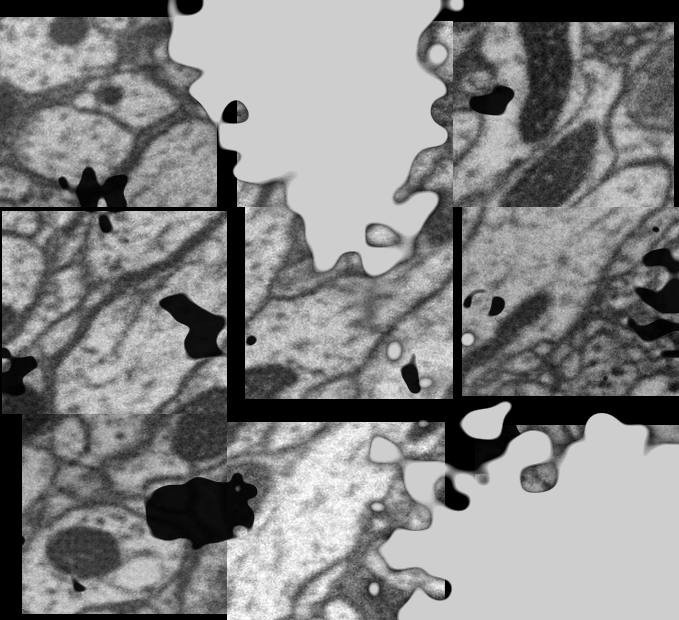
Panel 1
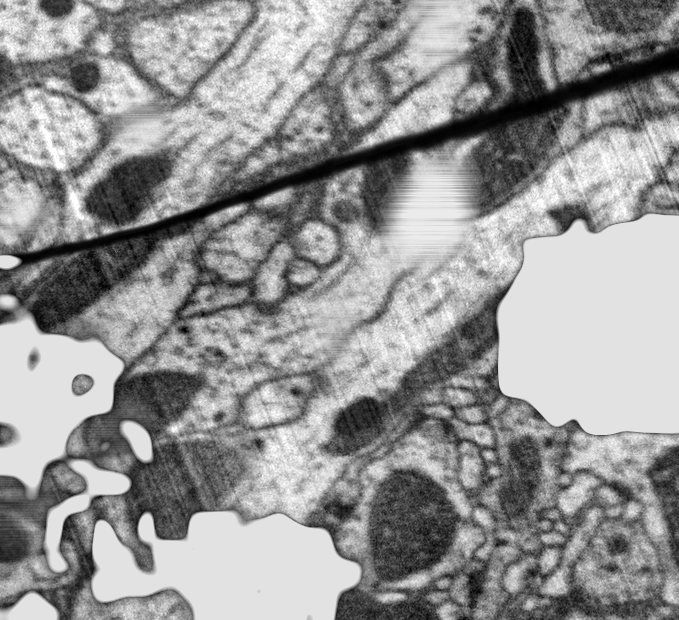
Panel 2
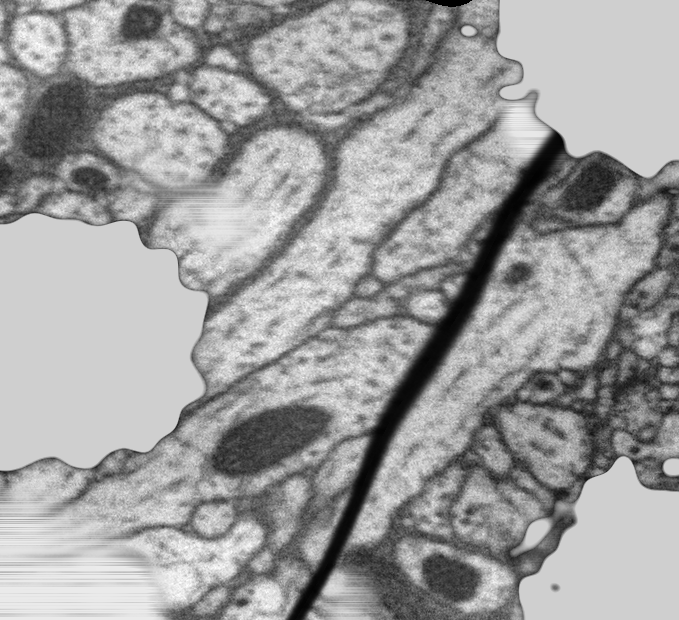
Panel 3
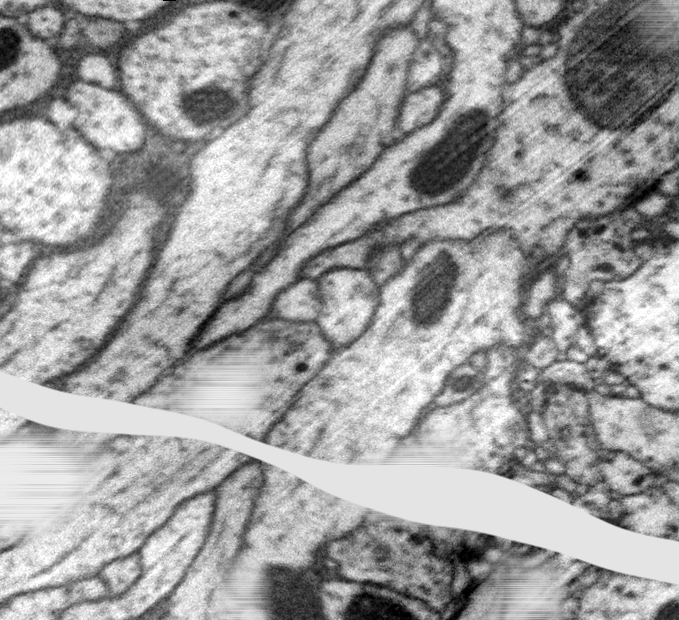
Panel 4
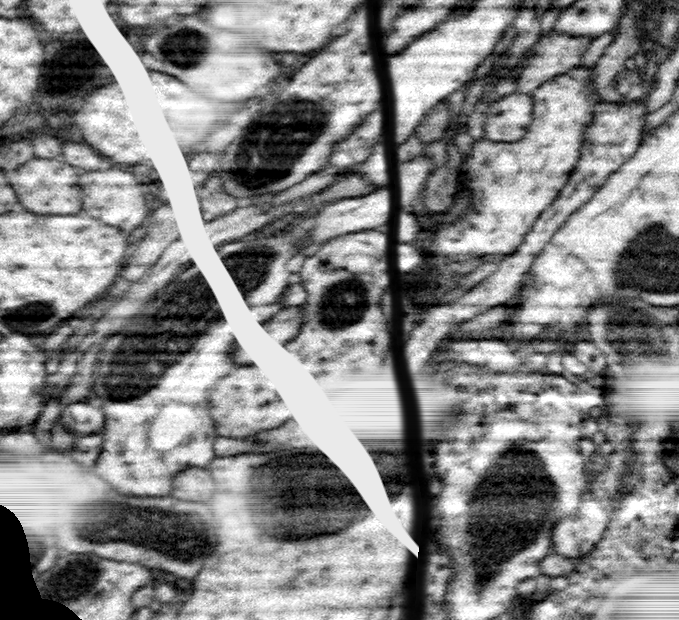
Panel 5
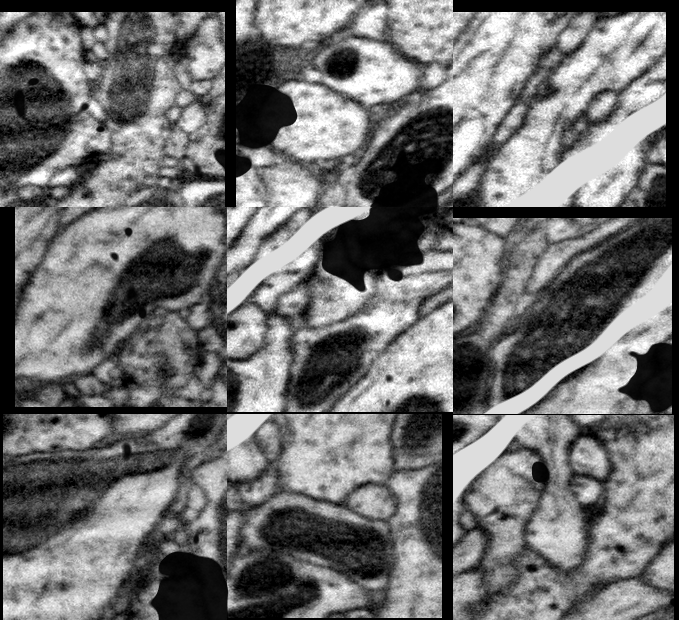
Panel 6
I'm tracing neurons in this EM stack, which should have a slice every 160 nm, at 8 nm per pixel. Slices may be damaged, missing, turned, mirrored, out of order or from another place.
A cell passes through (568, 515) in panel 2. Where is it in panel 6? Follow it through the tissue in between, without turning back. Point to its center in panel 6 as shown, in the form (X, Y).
(207, 55)

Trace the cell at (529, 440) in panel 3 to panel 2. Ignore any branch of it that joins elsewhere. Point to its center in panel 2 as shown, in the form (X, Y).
(473, 468)

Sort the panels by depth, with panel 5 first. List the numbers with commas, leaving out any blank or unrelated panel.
5, 6, 2, 1, 3, 4

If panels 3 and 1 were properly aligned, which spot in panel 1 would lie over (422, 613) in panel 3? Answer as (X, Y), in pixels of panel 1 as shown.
(383, 610)

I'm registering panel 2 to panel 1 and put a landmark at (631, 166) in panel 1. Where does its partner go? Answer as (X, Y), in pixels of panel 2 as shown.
(590, 155)

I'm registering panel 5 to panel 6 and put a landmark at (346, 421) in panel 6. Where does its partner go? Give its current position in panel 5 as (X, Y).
(171, 411)

